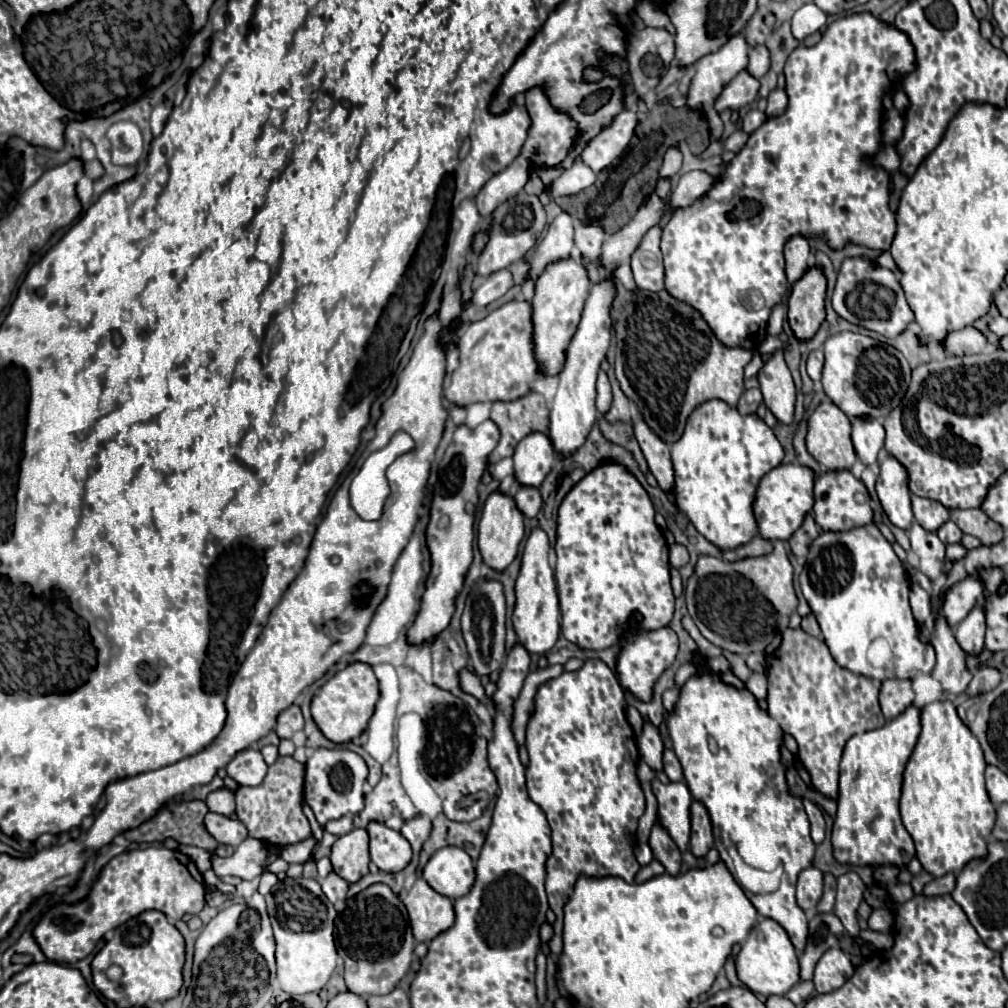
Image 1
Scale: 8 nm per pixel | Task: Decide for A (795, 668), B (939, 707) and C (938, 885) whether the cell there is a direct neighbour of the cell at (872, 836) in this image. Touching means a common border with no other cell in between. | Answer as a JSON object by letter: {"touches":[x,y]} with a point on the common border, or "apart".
{"A":{"touches":[842,753]},"B":{"touches":[901,786]},"C":"apart"}

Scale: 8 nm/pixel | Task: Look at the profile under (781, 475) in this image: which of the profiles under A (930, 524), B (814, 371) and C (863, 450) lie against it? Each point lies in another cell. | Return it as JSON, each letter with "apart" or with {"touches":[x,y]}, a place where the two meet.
{"A":"apart","B":"apart","C":"apart"}

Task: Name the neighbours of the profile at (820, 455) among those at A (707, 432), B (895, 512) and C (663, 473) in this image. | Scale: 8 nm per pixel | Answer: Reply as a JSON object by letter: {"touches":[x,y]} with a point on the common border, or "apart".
{"A":"apart","B":"apart","C":"apart"}

